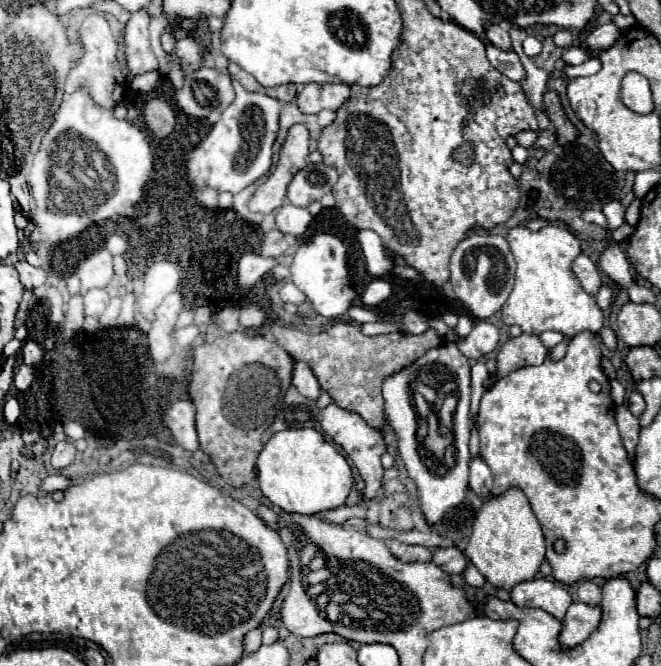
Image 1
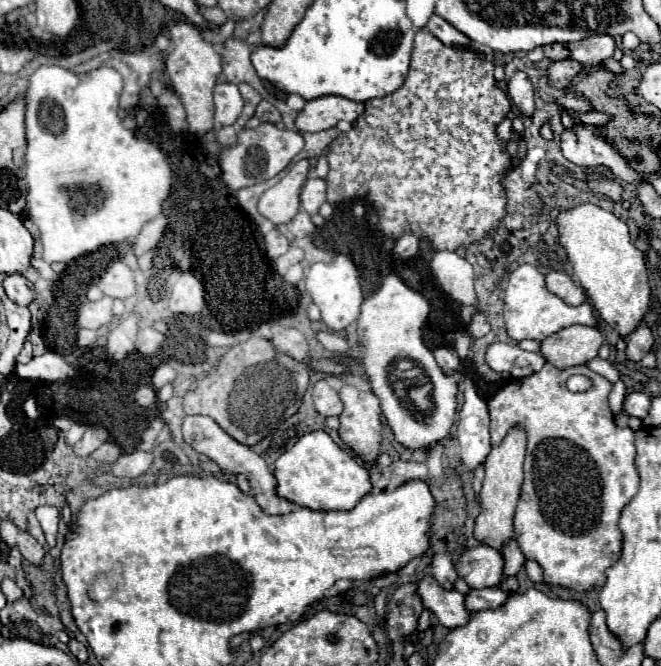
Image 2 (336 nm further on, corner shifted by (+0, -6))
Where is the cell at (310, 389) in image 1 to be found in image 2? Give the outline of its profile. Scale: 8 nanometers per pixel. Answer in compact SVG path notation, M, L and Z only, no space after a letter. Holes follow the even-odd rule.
M319 380L313 386L313 402L315 402L315 410L325 418L339 416L343 410L343 402L339 400L339 394L325 380Z

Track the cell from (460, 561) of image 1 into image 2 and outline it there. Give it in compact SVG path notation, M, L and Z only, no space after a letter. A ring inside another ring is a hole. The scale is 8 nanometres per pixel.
M479 544L461 554L457 562L457 576L463 578L469 588L493 588L503 580L503 556L499 550Z

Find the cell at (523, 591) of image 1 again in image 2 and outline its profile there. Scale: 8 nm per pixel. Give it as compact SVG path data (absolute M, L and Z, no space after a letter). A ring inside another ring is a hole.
M483 588L483 590L469 590L469 594L465 596L465 608L469 612L477 612L477 610L495 610L497 606L501 606L501 602L505 602L507 594L501 588Z

